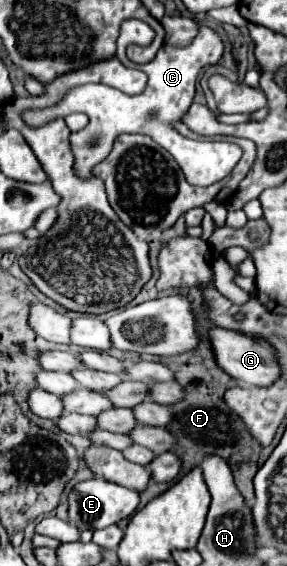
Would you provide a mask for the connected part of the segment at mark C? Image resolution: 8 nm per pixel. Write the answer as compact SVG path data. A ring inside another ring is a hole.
M200 26L200 34L194 38L194 42L186 48L176 48L176 46L168 46L164 44L156 58L152 62L142 64L141 71L148 75L148 85L146 90L138 96L128 96L122 94L114 88L108 86L100 86L100 84L84 84L84 86L74 86L70 88L64 98L60 102L56 102L50 108L38 108L38 110L24 110L22 112L22 120L28 126L44 126L46 122L52 122L54 118L64 118L66 114L72 112L84 112L90 116L90 122L84 130L72 134L70 142L72 142L72 152L76 158L76 172L82 178L92 176L92 166L102 162L114 144L114 138L118 134L130 132L130 134L148 134L152 136L162 148L166 148L176 162L180 164L186 180L194 186L210 186L222 178L226 178L232 168L238 164L242 150L236 144L230 142L198 142L198 140L188 140L184 136L180 136L170 124L180 120L182 114L188 110L188 106L192 104L194 92L196 92L196 80L198 74L204 66L208 64L216 64L222 56L222 42L220 36L206 28ZM90 132L92 132L92 146L90 146Z

